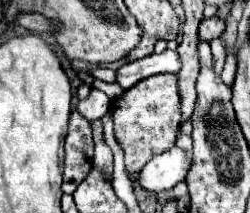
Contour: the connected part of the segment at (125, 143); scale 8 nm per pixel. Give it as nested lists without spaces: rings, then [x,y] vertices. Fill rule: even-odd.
[[[154,74],[138,86],[126,90],[118,100],[110,106],[114,116],[114,134],[120,140],[124,150],[124,162],[128,174],[140,172],[142,166],[162,150],[168,150],[176,142],[176,134],[180,128],[182,112],[180,112],[180,88],[176,74]]]

